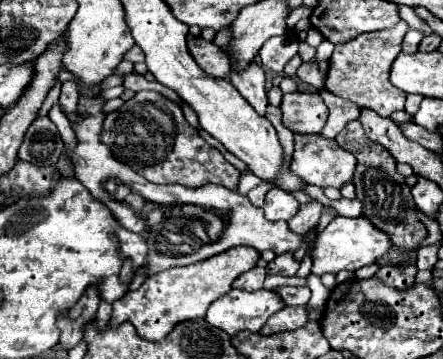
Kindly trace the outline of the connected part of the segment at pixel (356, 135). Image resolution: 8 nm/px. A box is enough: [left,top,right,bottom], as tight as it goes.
[335,122,427,250]

